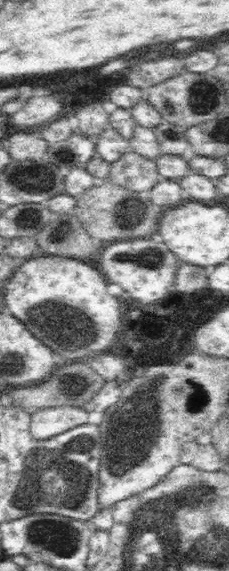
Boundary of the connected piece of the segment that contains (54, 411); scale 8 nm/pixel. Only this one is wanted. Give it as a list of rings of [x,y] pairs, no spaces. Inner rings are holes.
[[[48,407],[30,415],[28,432],[32,440],[47,442],[69,430],[83,428],[88,413],[79,407]]]

